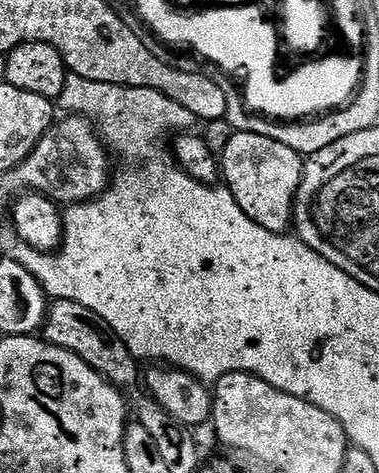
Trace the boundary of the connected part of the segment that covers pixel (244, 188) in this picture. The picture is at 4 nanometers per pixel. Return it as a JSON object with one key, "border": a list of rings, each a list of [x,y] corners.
{"border":[[[234,132],[231,143],[219,155],[219,173],[224,188],[235,195],[235,203],[259,227],[272,233],[288,234],[293,225],[293,198],[305,169],[302,154],[288,140],[267,139],[258,133]]]}

